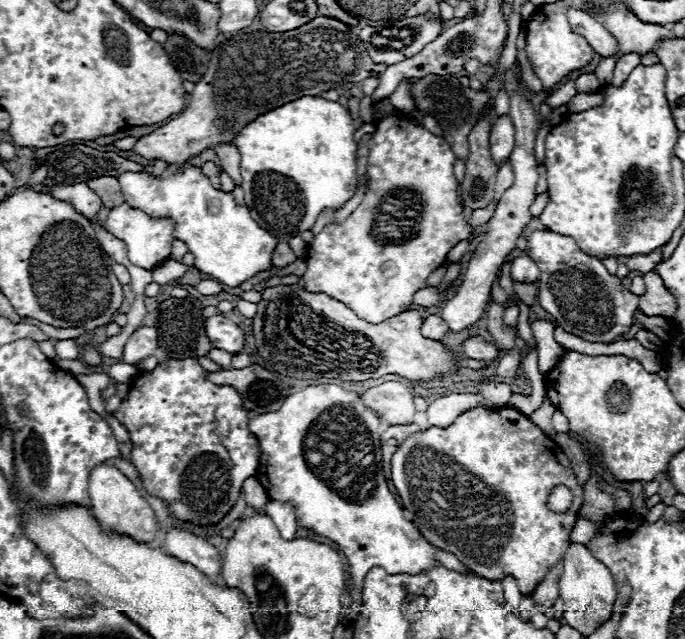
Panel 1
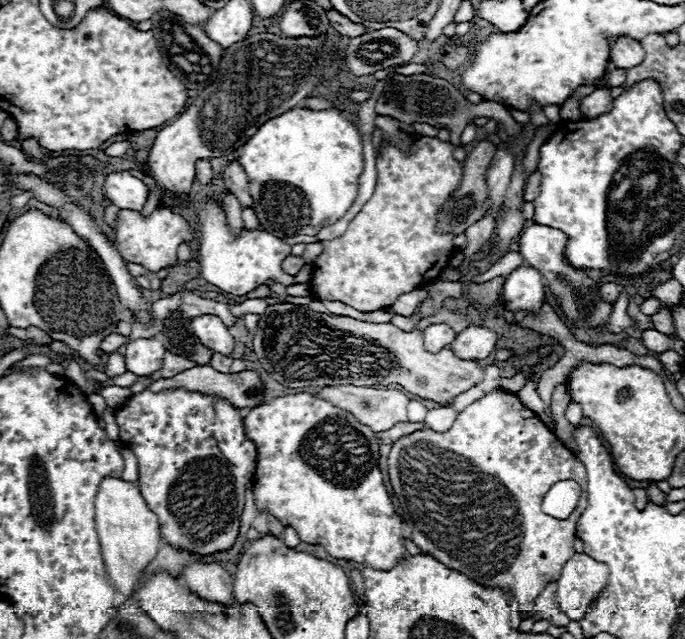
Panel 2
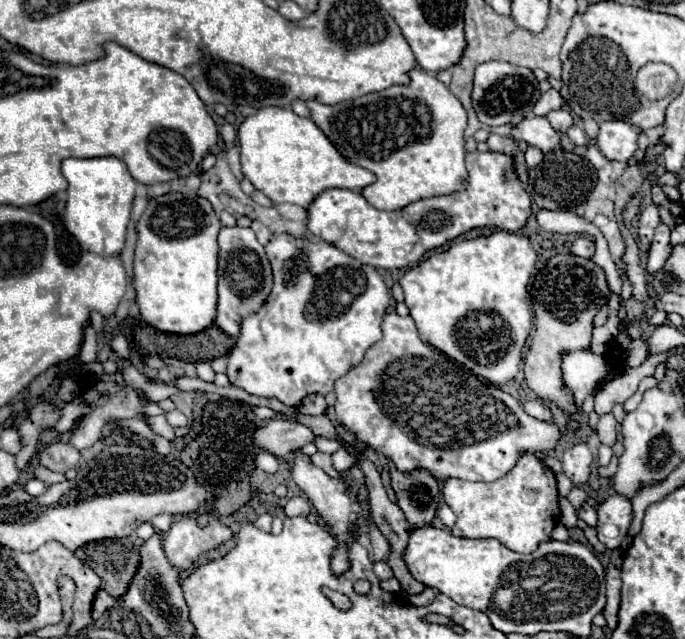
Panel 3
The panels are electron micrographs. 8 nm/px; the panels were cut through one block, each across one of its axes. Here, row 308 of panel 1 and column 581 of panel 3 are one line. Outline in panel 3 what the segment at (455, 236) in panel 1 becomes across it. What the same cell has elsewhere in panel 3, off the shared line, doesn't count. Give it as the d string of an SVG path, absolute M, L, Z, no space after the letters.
M592 350L564 354L562 372L566 386L576 396L576 404L582 404L588 392L598 386L598 382L610 382L614 378L608 358L596 356Z

